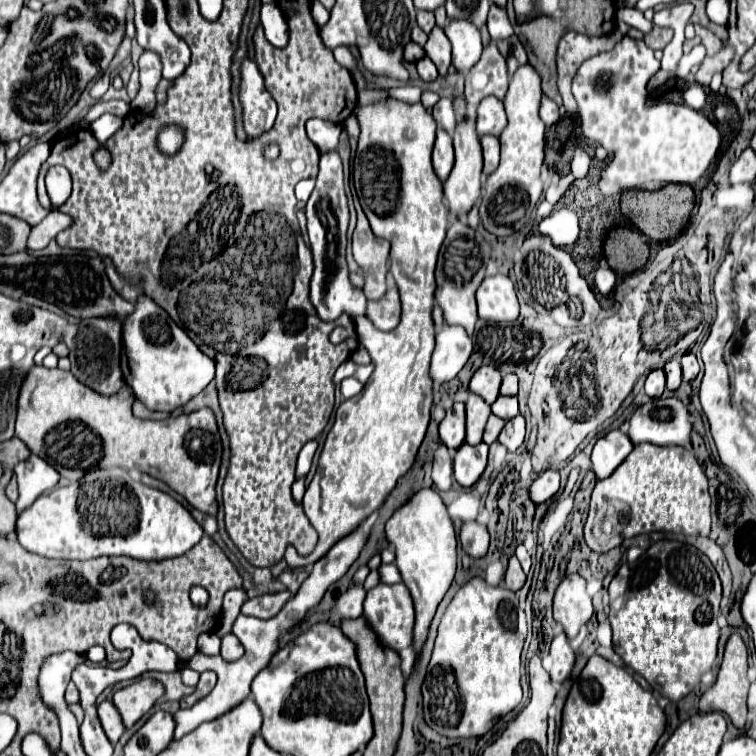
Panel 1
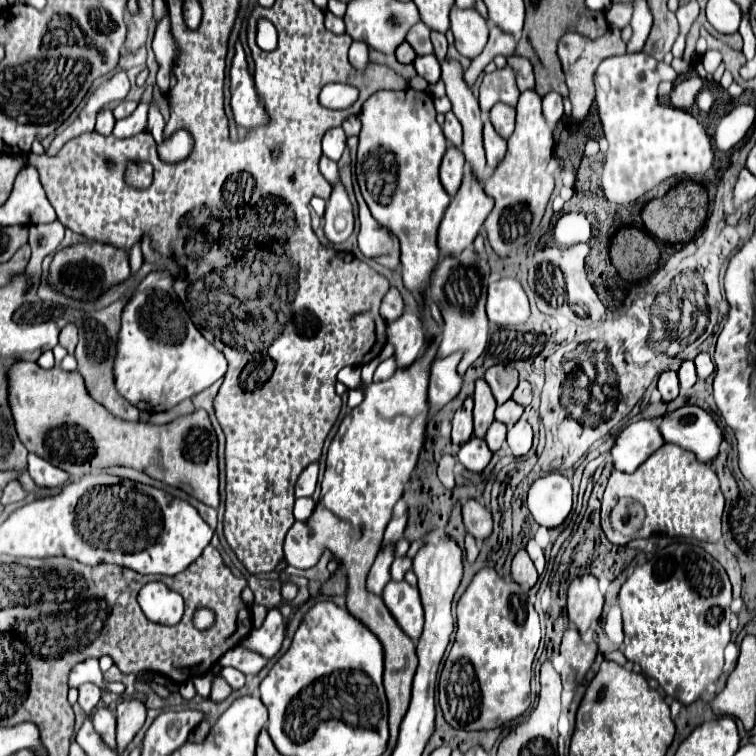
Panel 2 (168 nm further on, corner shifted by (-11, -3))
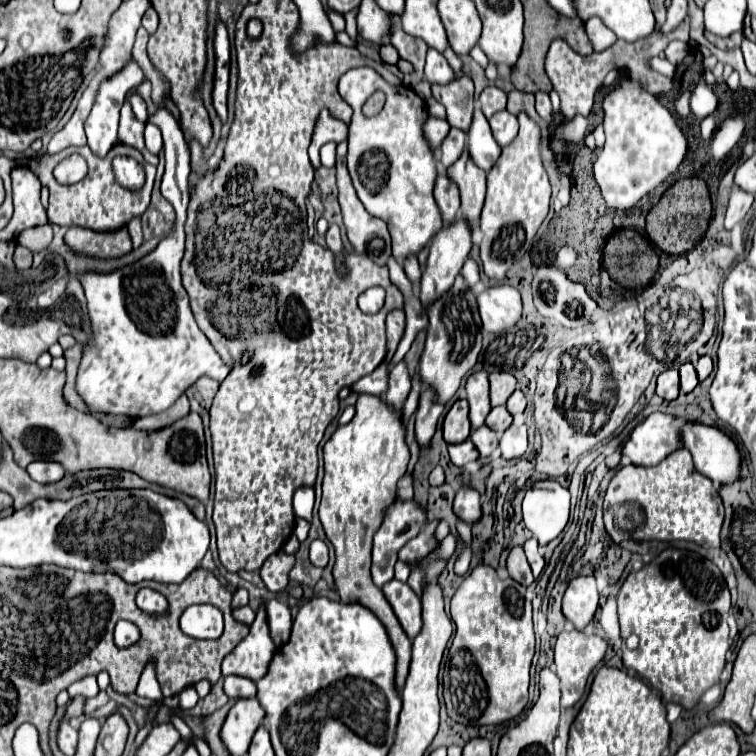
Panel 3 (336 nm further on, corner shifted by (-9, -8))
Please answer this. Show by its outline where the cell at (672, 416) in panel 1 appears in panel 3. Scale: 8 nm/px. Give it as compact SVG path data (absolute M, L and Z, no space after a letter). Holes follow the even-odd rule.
M692 421L680 431L680 445L694 457L694 467L722 485L738 479L740 453L736 443L716 427Z

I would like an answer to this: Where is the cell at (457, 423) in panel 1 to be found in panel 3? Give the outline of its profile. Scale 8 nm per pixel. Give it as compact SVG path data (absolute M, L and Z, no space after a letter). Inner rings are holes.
M460 399L444 417L444 439L446 443L462 443L470 437L470 433L472 429L468 421L468 401Z

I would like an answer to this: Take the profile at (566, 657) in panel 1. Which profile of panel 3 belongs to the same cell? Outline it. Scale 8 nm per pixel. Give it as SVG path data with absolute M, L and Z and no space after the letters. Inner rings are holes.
M562 631L556 647L556 675L562 681L562 707L572 707L584 695L592 669L606 653L606 641L580 631Z

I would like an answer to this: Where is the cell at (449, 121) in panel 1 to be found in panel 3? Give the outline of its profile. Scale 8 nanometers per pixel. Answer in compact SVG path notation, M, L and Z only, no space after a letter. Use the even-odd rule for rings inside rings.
M452 127L446 135L446 139L442 141L440 145L440 163L448 169L462 153L464 149L464 143L466 143L466 133L462 129L456 129Z

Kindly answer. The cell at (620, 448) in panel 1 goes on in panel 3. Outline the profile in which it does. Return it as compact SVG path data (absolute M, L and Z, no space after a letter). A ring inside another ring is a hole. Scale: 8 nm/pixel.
M652 413L636 425L622 443L622 459L624 463L650 467L660 463L662 457L670 455L678 447L680 429L674 425L674 417L666 413Z

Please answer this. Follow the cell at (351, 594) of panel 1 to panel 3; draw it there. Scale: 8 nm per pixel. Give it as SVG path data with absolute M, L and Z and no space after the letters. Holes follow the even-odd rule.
M406 501L396 503L388 509L382 527L374 535L372 549L372 579L376 587L394 579L394 563L398 561L398 551L406 541L416 537L426 523L426 513L418 503Z

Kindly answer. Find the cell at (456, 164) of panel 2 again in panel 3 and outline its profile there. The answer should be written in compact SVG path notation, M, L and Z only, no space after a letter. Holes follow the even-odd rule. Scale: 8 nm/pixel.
M446 173L438 175L438 179L436 179L434 197L440 207L444 225L452 223L460 215L460 191L458 191L458 185Z

